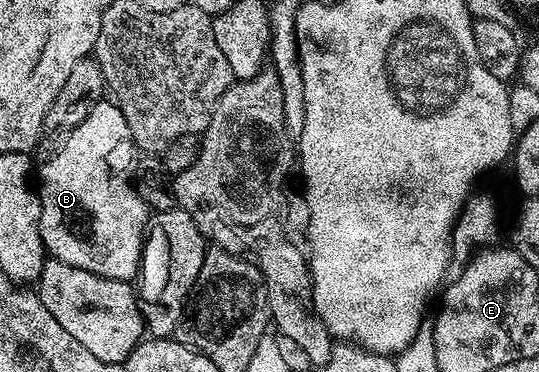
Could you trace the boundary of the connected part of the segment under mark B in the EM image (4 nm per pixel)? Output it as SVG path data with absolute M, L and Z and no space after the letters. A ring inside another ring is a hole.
M101 101L94 105L94 109L90 109L90 113L86 113L86 121L82 121L82 125L78 125L78 129L74 129L74 133L70 133L70 137L66 137L66 141L61 147L55 148L52 160L45 165L44 168L39 168L38 171L38 194L40 196L40 232L42 233L42 241L44 242L44 250L49 256L58 261L66 261L66 265L74 265L78 269L86 269L90 273L98 273L98 277L110 277L111 279L117 279L123 283L135 280L140 273L140 254L144 251L144 236L146 234L146 228L148 220L150 218L150 208L142 201L142 197L136 192L136 184L134 182L134 176L138 171L138 148L136 142L130 137L130 125L126 125L126 117L122 117L122 113L116 108L115 102Z

